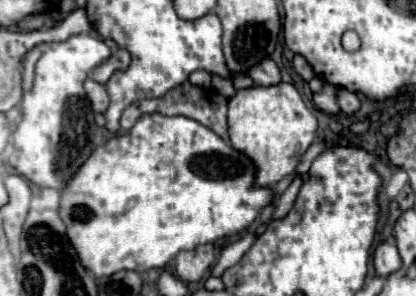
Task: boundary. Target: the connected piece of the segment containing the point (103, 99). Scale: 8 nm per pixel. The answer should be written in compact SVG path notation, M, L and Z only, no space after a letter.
M88 78L86 84L84 84L84 88L86 88L86 94L88 94L90 102L92 102L92 108L96 112L106 112L106 108L108 108L106 86L100 84L100 82L96 82L96 80L92 80L92 78Z

